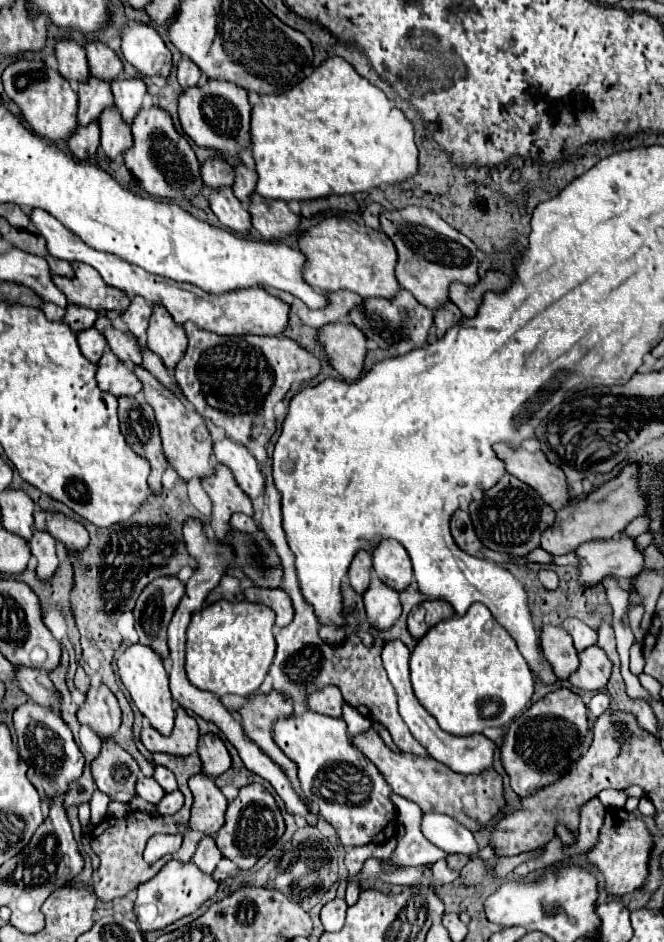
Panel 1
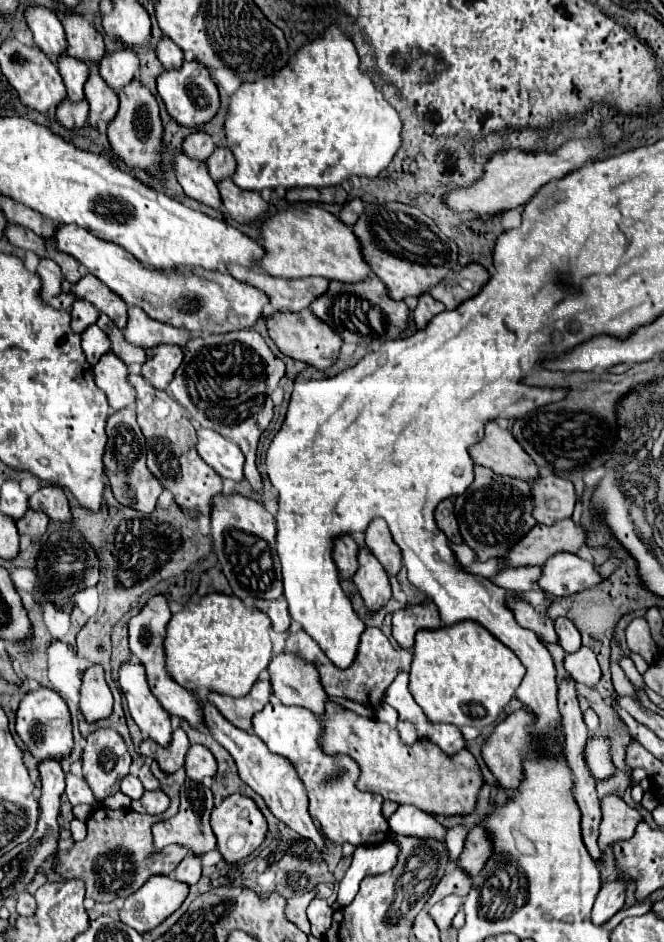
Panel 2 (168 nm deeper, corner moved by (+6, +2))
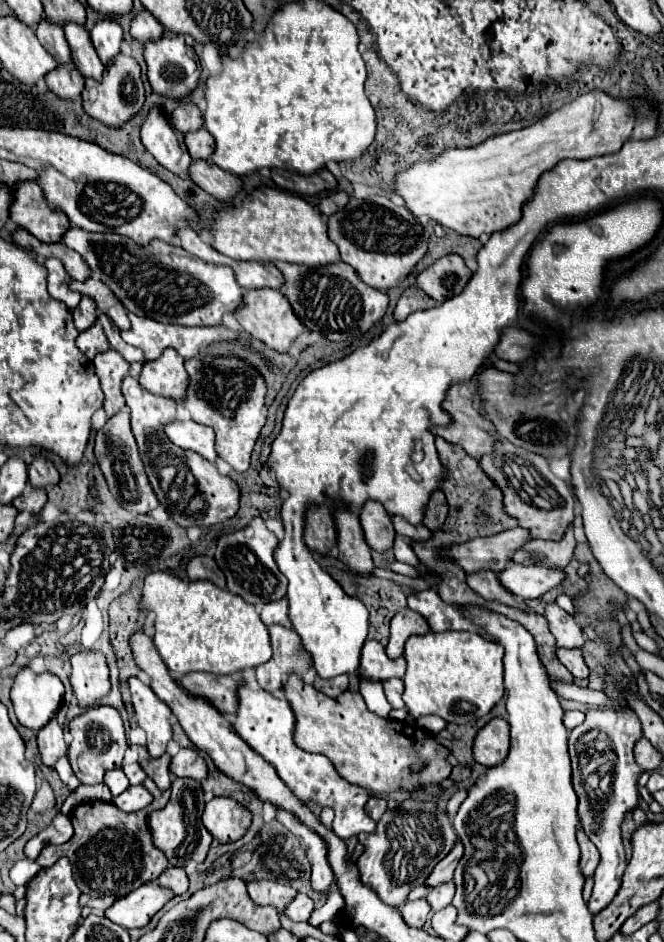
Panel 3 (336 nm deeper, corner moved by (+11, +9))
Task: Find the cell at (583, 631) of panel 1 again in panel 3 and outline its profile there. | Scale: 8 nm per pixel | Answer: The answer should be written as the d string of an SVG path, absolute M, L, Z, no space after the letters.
M551 603L545 609L545 617L549 621L549 629L551 629L553 637L557 639L557 647L567 647L567 649L583 647L583 643L585 643L583 631L567 611L563 611L561 607Z

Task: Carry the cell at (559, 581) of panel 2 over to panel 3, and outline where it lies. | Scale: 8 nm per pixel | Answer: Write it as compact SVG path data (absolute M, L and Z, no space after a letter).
M511 563L505 571L499 573L503 587L507 587L517 599L537 599L549 589L563 583L567 573L559 567L545 565L519 565Z

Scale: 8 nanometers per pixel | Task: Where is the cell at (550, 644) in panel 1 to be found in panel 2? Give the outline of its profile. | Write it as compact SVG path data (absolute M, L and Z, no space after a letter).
M508 596L506 606L512 610L512 614L520 626L536 632L544 642L556 642L558 640L556 630L554 630L554 620L548 618L546 614L538 612L526 600L522 600L518 596Z

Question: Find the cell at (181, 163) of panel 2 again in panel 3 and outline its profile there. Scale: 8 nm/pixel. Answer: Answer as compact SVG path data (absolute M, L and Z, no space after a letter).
M153 107L141 127L141 141L147 151L177 177L189 177L193 159L189 157L185 137L173 129L171 121L159 107Z

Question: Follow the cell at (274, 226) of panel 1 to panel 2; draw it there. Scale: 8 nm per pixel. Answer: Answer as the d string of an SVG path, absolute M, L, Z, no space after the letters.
M224 178L222 182L218 182L218 190L220 190L224 208L236 222L250 224L268 210L268 204L260 198L258 192L242 190L242 188L234 186L234 182L230 178Z

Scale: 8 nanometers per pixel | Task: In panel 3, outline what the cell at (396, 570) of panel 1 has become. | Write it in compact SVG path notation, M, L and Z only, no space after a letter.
M377 501L367 503L361 509L359 519L361 519L361 527L365 531L365 539L371 549L375 549L379 553L387 553L389 549L393 549L393 541L395 541L397 533L393 529L391 517L381 507L381 503L377 503Z

